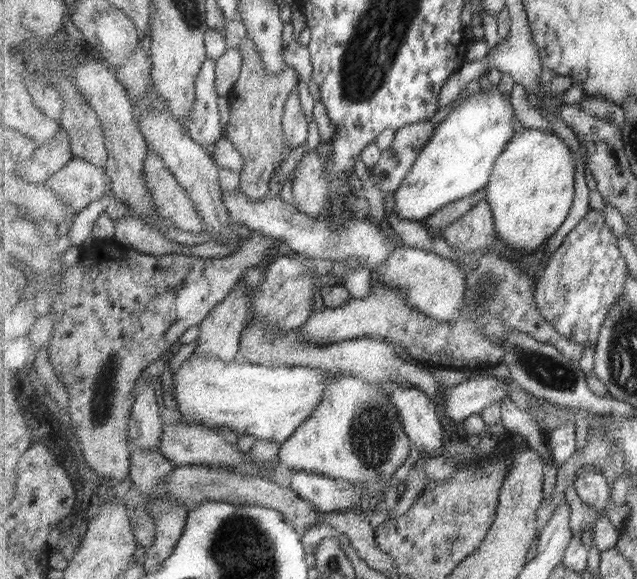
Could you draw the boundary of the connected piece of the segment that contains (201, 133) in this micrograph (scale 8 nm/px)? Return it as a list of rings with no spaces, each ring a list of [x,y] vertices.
[[[210,57],[204,62],[196,82],[197,102],[185,119],[185,129],[211,157],[223,134],[215,64]]]

